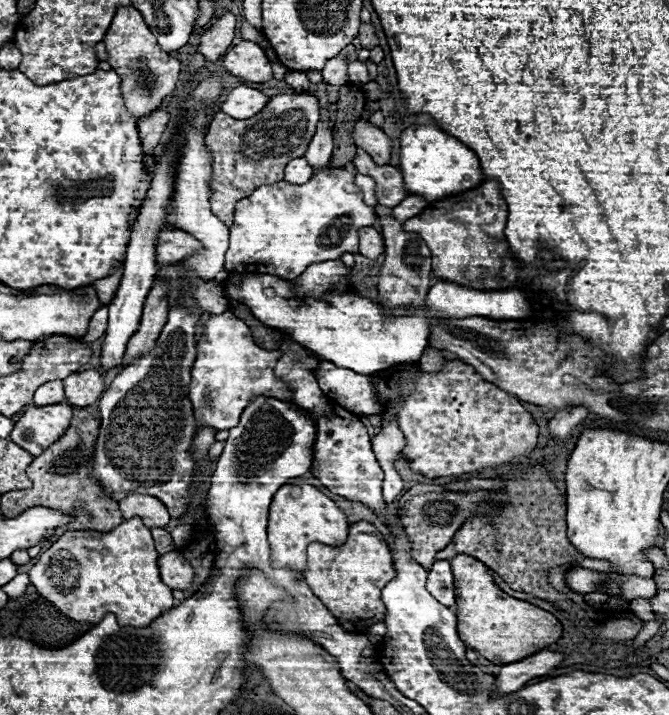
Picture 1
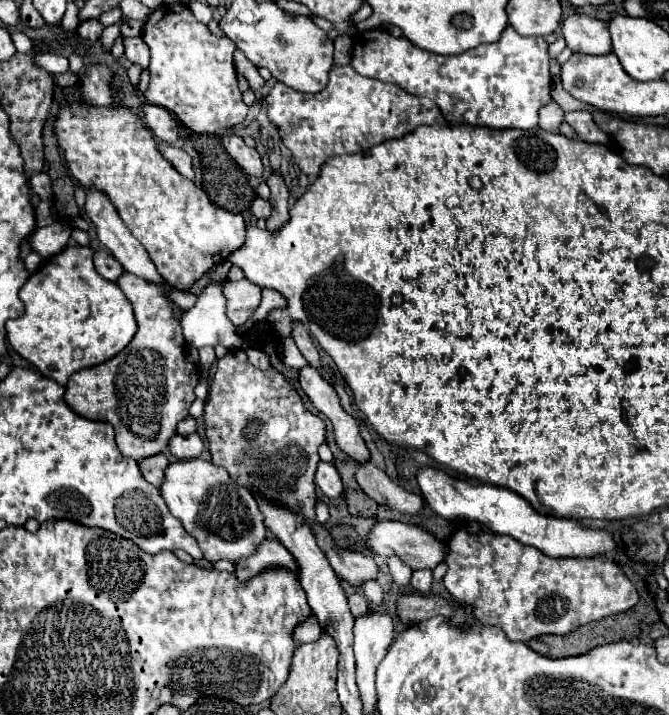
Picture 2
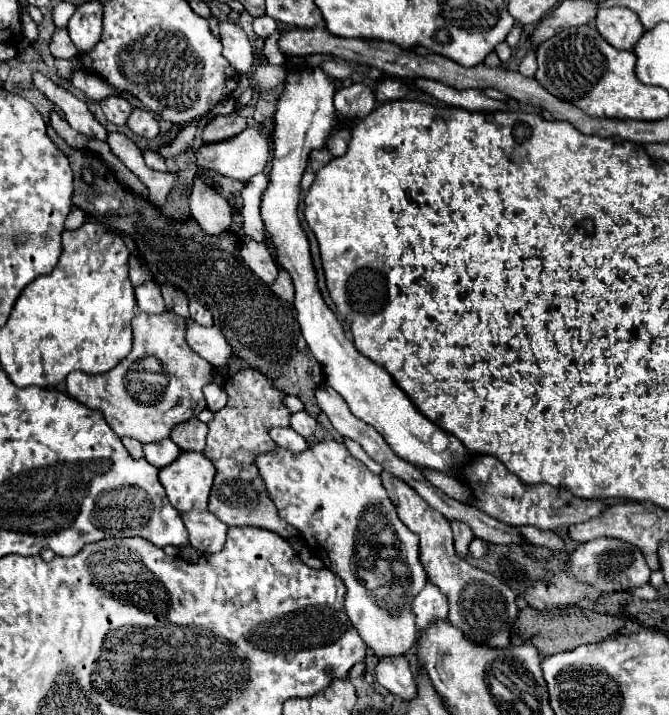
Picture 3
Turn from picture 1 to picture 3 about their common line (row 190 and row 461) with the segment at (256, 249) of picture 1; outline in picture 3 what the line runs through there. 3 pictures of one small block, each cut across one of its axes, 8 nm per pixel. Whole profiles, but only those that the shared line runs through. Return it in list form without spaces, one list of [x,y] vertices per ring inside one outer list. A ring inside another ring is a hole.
[[[320,440],[310,442],[306,452],[290,454],[286,448],[274,448],[254,460],[270,500],[278,508],[282,520],[298,530],[298,536],[324,562],[328,570],[338,574],[346,586],[346,612],[368,648],[382,658],[404,656],[416,642],[416,622],[412,612],[414,596],[426,586],[426,572],[418,556],[418,536],[410,532],[396,514],[380,476],[372,474],[360,460],[352,458],[342,442]]]

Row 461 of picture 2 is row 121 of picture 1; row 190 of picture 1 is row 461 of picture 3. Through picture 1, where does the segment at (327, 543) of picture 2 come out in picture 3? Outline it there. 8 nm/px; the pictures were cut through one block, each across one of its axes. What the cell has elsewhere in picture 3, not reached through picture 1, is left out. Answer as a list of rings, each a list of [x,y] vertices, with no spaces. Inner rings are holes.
[[[252,368],[232,374],[224,388],[228,392],[228,404],[216,412],[214,420],[208,424],[210,432],[204,448],[204,456],[216,466],[208,510],[226,526],[258,526],[272,530],[282,538],[294,538],[294,528],[278,516],[278,510],[268,498],[266,486],[254,466],[258,454],[276,448],[268,430],[272,426],[290,426],[290,410],[282,404],[284,394],[276,390],[266,376]]]

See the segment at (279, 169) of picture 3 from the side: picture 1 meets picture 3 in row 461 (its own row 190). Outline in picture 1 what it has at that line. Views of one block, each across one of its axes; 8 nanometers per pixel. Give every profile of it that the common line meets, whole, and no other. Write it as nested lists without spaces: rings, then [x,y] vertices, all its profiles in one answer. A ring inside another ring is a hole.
[[[410,126],[400,134],[400,166],[404,188],[412,196],[424,198],[428,204],[442,200],[454,192],[476,188],[482,182],[482,168],[478,156],[458,138],[446,134],[438,126]]]

